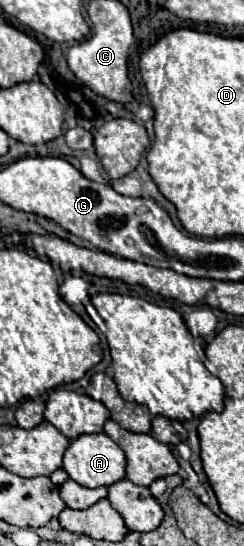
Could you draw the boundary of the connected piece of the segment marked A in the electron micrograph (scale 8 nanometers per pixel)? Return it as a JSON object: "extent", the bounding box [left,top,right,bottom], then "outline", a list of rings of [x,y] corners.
{"extent":[62,433,126,487],"outline":[[[92,433],[92,435],[80,435],[78,439],[70,441],[70,447],[64,453],[64,465],[62,469],[80,483],[82,487],[108,487],[124,477],[126,457],[122,455],[122,449],[106,435],[106,433]]]}

